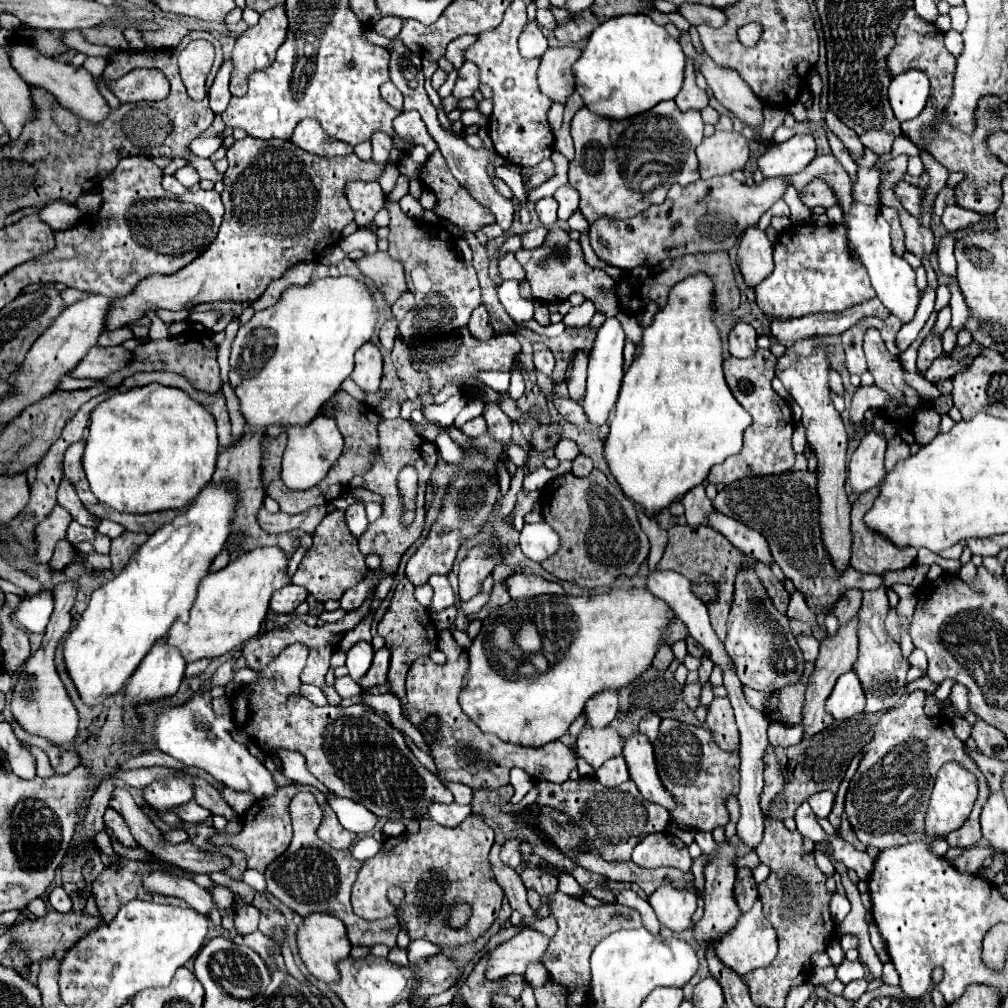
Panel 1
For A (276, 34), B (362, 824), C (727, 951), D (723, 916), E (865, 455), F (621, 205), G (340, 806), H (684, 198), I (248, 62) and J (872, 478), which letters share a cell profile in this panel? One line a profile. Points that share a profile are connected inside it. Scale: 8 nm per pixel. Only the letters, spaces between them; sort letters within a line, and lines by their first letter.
A I
B G
C
D
E J
F
H

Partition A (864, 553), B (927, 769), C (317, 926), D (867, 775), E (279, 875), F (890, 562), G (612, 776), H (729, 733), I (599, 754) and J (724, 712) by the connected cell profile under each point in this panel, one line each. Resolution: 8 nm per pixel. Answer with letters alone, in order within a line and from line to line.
A F
B D
C
E
G
H J
I

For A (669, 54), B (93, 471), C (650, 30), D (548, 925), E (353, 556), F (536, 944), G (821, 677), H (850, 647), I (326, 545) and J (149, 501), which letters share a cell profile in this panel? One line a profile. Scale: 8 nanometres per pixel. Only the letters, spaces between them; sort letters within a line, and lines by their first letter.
A C
B J
D
E I
F
G H

